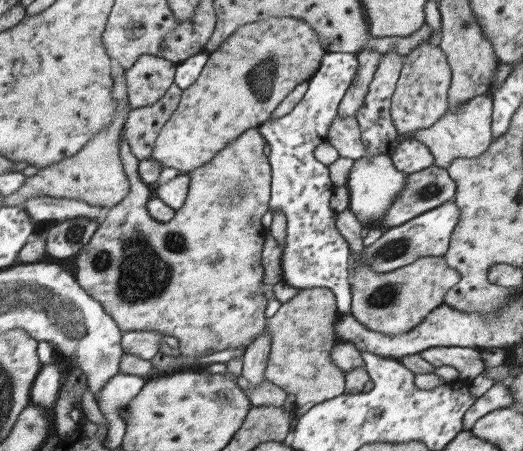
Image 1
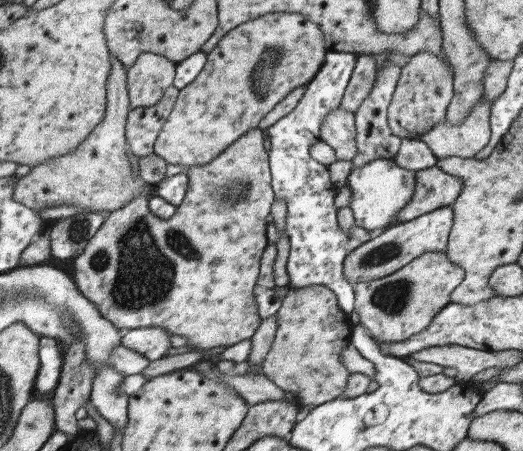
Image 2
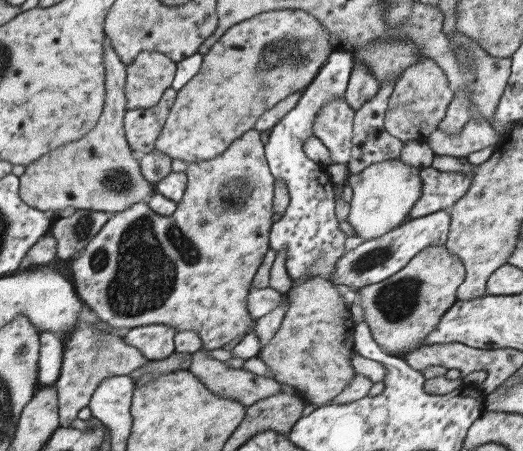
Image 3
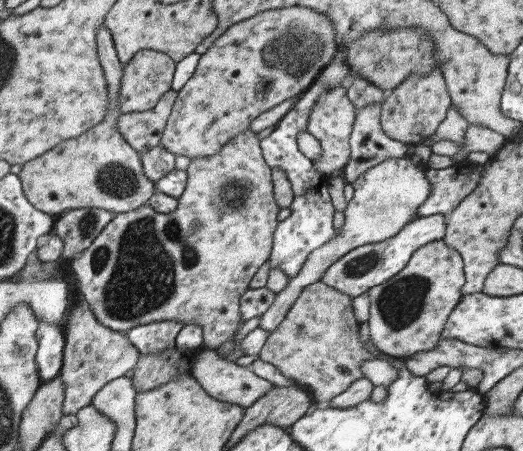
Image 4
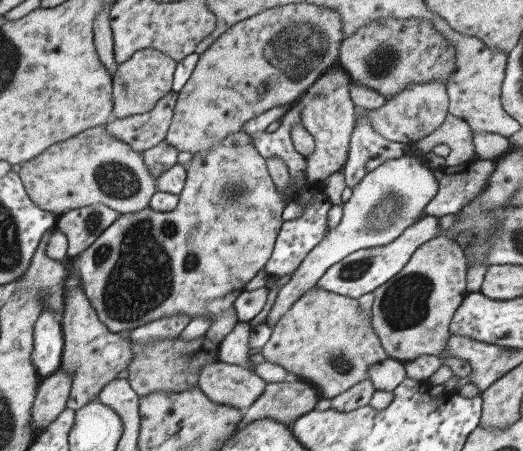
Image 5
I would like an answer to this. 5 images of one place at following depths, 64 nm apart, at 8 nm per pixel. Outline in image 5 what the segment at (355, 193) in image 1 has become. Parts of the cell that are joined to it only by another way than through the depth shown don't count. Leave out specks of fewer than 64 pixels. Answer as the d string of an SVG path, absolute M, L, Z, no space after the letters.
M405 154L397 160L387 160L367 172L359 184L353 186L351 198L343 204L343 216L341 222L327 230L327 236L323 238L317 248L313 248L299 264L295 274L289 278L287 284L283 284L273 300L273 306L267 314L265 324L277 324L279 318L309 290L315 288L317 280L337 262L341 262L345 256L349 256L355 250L363 248L375 248L391 244L405 228L415 224L425 216L423 208L431 202L431 198L437 192L437 180L433 178L433 172L425 166L423 158L417 154Z

